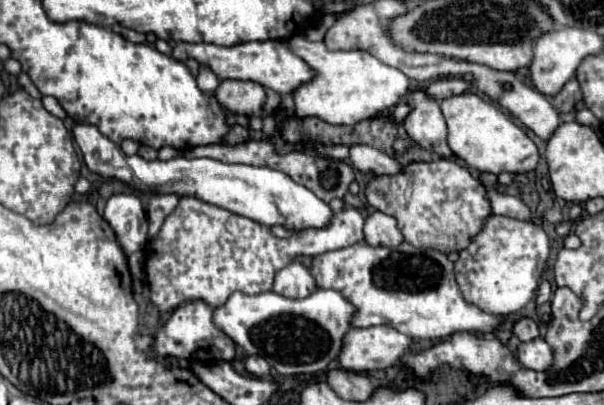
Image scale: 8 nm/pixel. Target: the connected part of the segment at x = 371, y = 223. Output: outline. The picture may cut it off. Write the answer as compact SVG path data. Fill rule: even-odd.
M373 212L365 220L365 242L371 246L389 246L395 248L403 242L401 228L397 220L383 212Z

